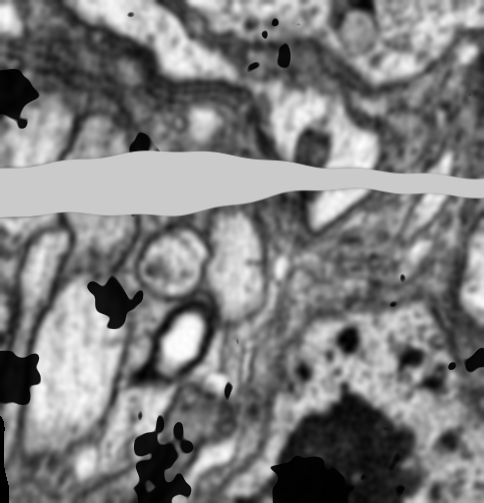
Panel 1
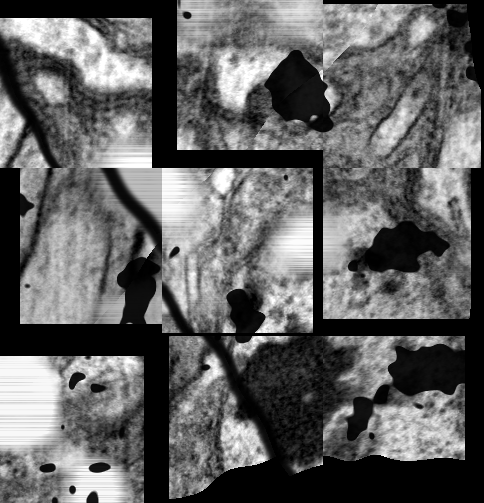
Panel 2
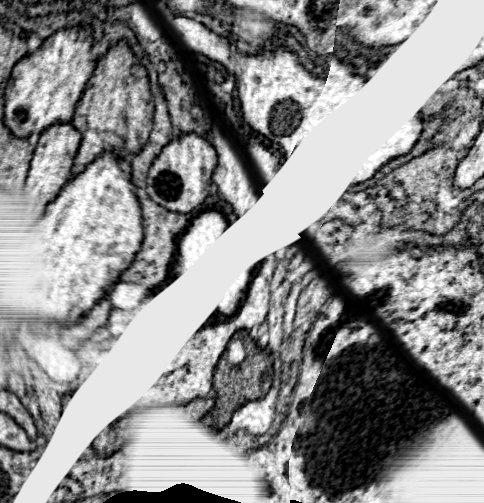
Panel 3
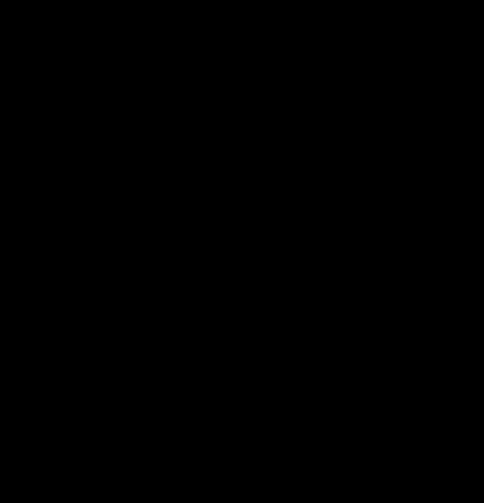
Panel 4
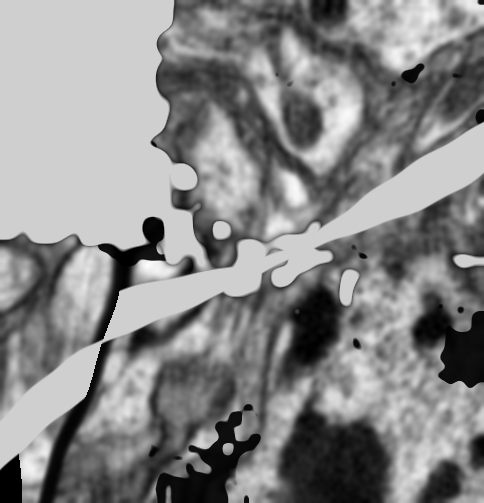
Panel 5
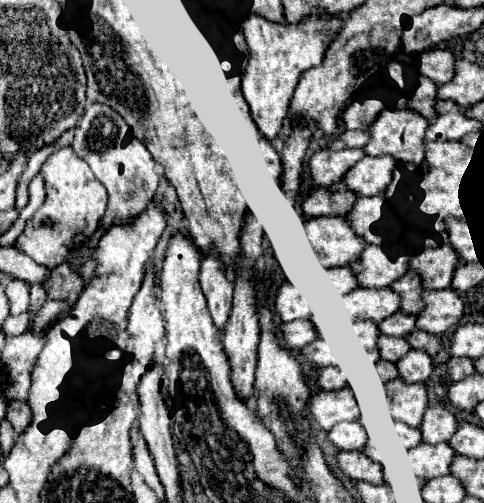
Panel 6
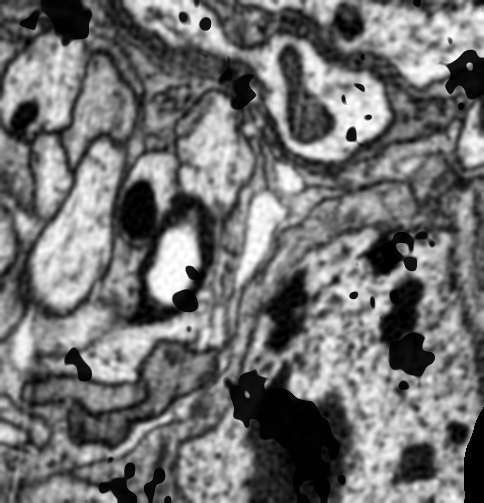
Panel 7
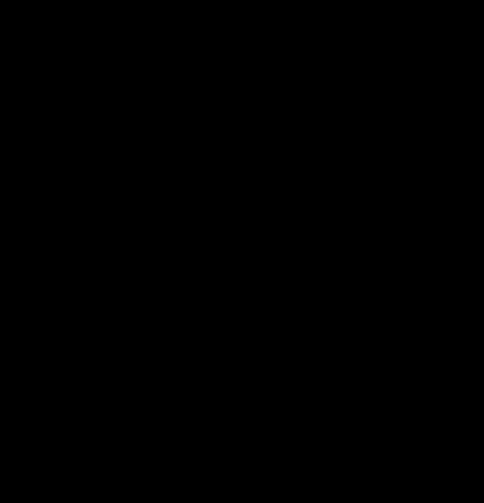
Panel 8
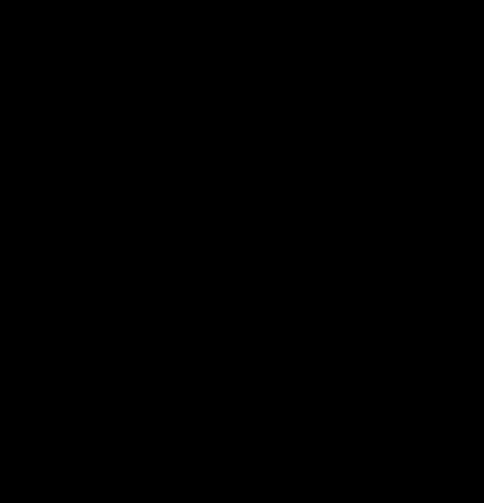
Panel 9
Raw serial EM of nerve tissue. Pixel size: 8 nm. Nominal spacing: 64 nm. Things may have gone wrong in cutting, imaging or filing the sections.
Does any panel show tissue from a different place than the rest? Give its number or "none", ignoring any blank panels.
6

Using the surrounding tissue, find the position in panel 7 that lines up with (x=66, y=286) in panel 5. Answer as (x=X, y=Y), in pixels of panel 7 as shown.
(x=32, y=272)

